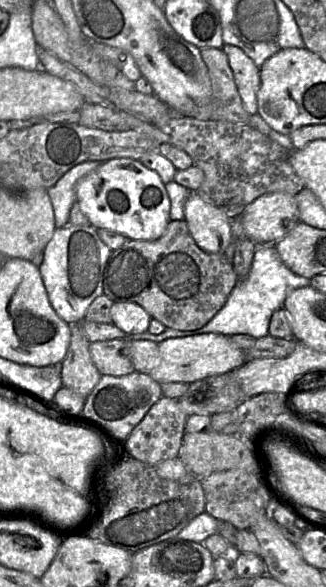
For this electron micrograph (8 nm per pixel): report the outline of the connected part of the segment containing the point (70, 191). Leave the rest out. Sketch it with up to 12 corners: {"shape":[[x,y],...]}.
{"shape":[[86,161],[69,169],[47,189],[56,228],[66,226],[76,187],[104,161]]}

